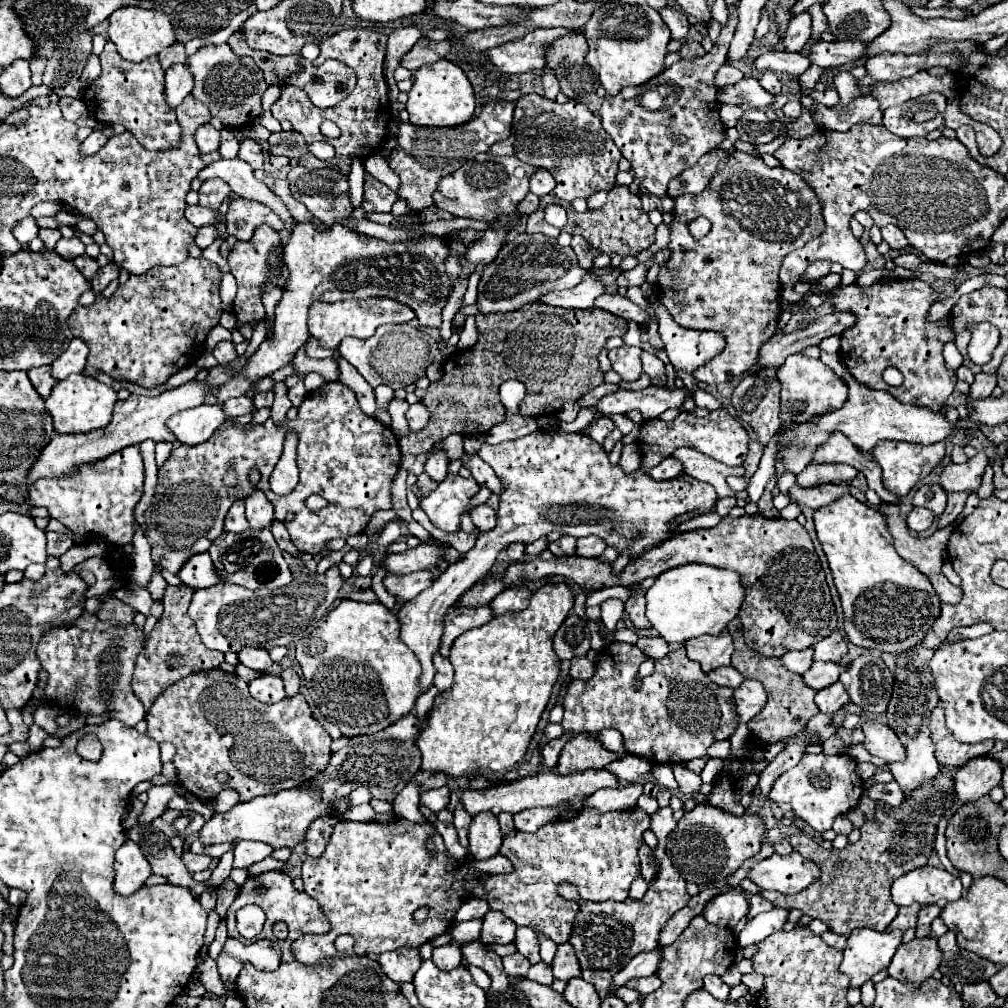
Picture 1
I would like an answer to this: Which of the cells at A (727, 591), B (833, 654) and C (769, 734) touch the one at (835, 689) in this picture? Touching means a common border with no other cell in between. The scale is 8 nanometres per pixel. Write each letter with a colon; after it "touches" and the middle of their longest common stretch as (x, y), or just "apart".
A: apart
B: apart
C: touches (816, 703)

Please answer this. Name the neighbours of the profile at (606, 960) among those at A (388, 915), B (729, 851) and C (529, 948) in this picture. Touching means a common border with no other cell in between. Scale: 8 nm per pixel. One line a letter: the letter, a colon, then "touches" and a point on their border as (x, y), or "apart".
A: touches (604, 900)
B: touches (669, 858)
C: apart

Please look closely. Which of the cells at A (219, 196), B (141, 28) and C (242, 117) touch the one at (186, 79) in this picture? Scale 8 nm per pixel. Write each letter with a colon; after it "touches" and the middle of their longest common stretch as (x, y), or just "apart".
A: apart
B: apart
C: touches (192, 76)

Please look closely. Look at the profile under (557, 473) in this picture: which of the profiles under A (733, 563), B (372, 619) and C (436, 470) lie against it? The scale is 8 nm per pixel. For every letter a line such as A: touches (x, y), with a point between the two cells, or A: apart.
A: touches (651, 546)
B: touches (410, 648)
C: apart

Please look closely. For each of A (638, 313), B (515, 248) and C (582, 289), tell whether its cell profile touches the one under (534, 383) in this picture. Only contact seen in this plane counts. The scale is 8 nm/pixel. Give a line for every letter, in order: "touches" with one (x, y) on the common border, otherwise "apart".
A: touches (611, 312)
B: touches (508, 311)
C: touches (564, 307)

